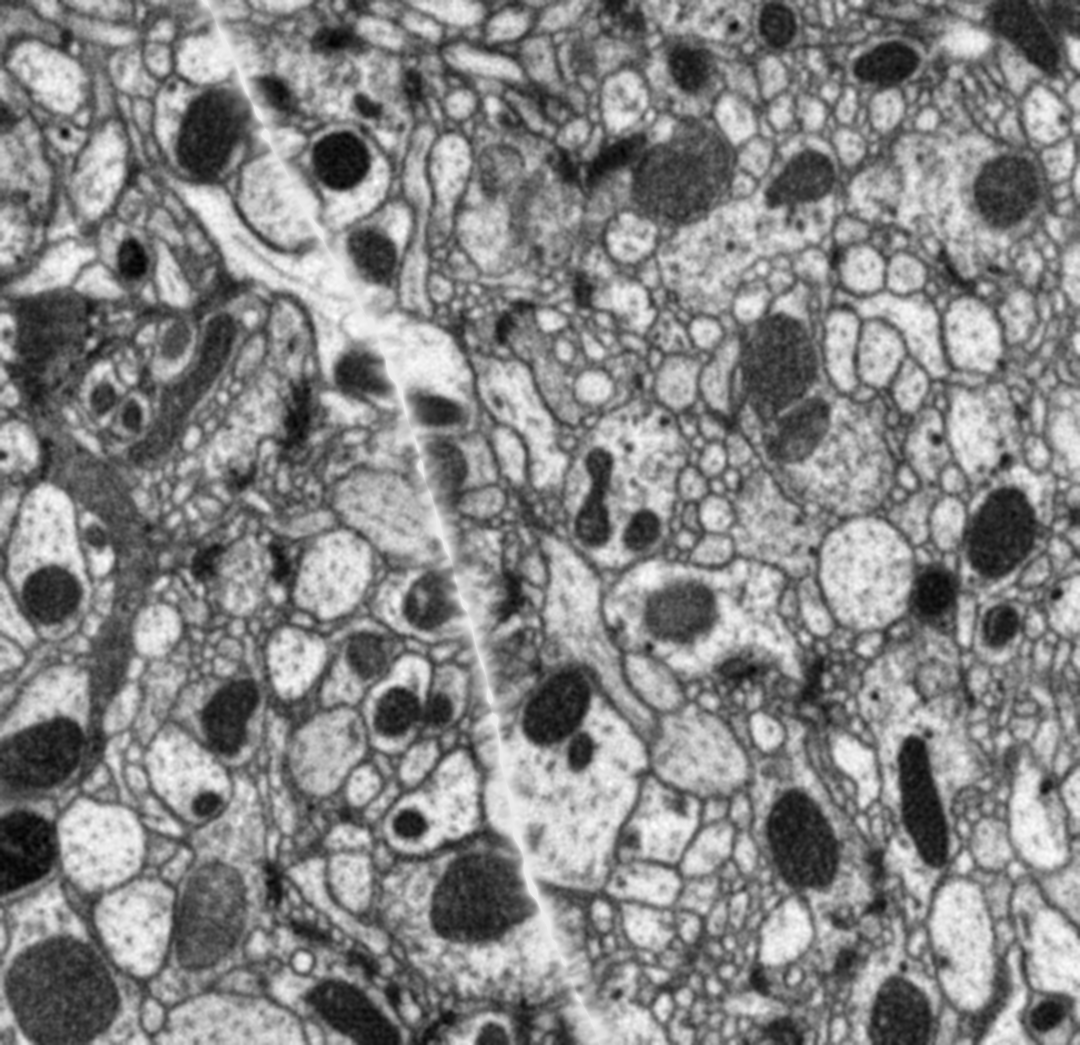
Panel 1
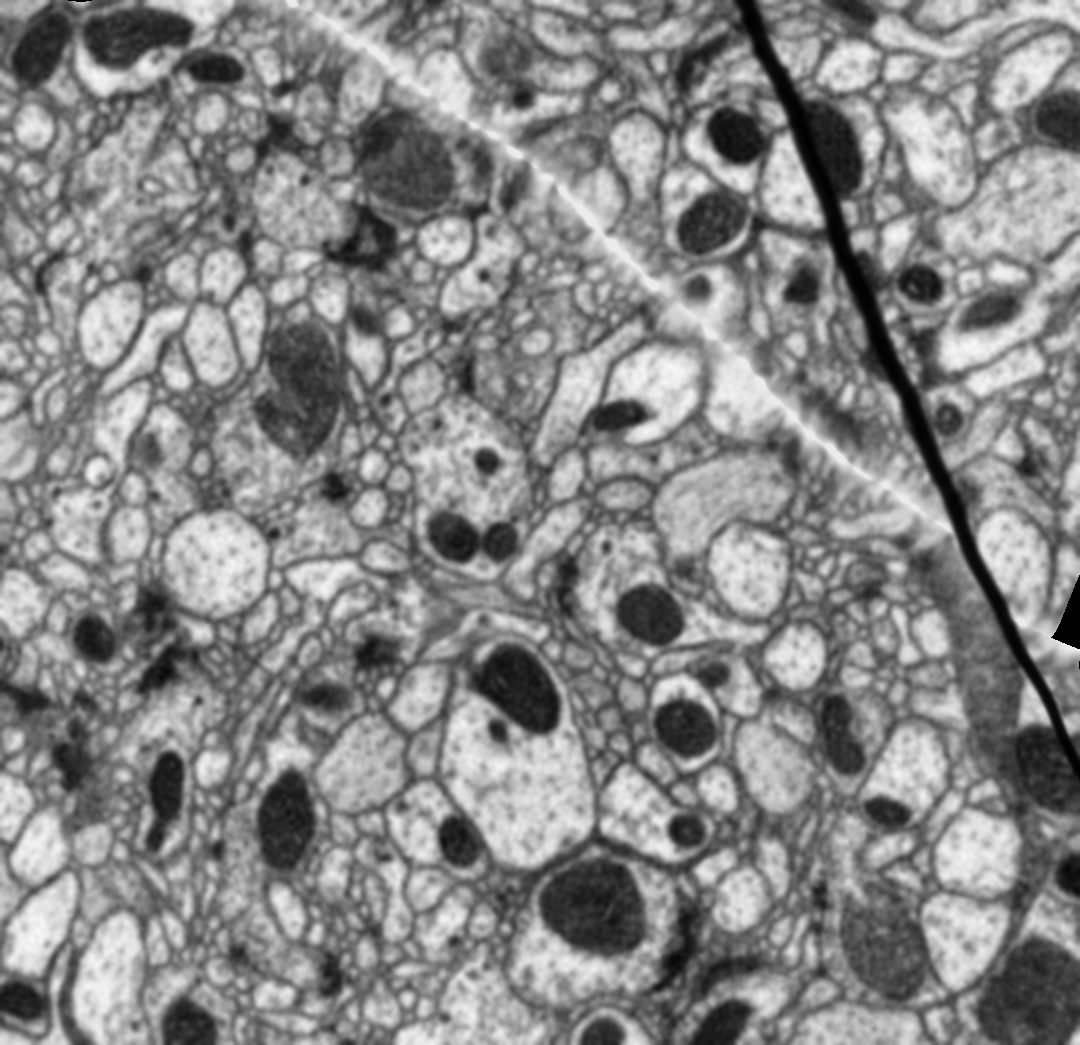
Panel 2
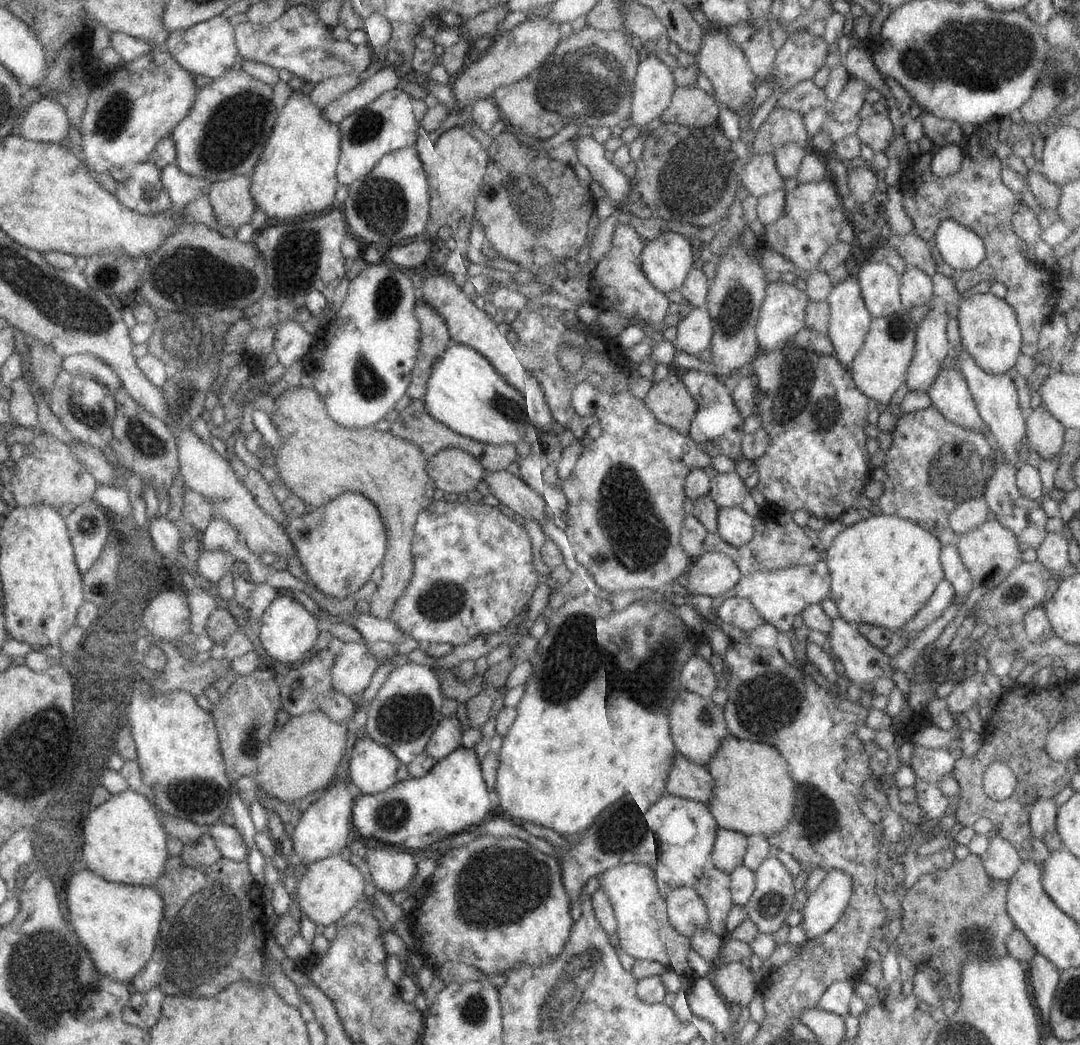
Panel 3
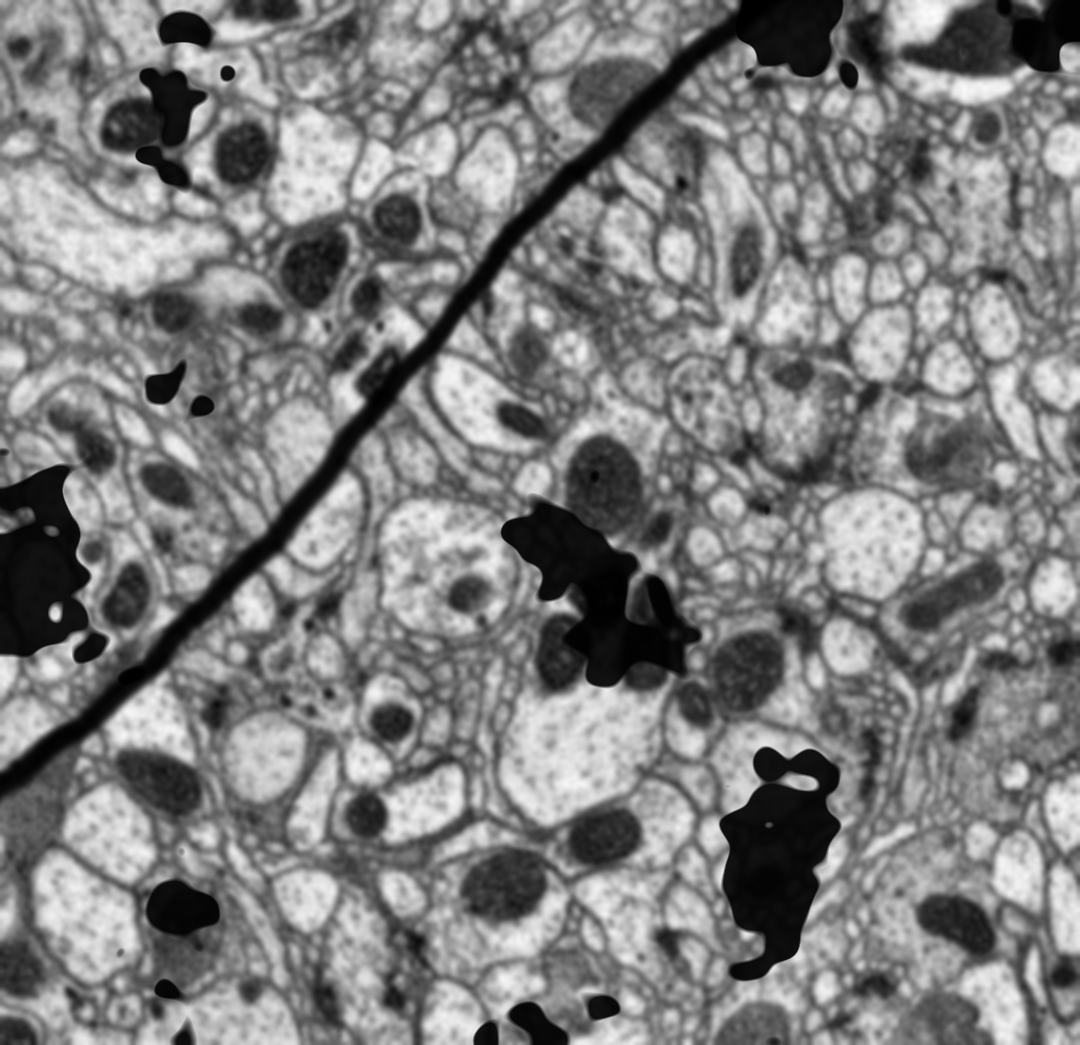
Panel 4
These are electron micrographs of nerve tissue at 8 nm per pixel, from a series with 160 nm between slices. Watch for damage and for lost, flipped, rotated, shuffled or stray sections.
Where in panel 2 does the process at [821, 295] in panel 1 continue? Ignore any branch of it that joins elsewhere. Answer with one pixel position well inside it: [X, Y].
[266, 255]

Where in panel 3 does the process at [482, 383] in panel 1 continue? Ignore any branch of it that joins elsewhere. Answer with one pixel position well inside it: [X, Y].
[468, 325]

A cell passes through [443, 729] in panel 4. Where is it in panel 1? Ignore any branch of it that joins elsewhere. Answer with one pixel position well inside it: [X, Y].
[418, 761]

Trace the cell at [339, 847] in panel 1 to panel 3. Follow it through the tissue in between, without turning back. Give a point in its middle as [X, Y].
[393, 872]

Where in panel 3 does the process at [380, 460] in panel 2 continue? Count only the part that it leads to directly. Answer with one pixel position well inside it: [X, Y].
[728, 490]

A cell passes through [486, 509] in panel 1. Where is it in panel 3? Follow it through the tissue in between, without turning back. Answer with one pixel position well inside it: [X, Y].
[454, 472]

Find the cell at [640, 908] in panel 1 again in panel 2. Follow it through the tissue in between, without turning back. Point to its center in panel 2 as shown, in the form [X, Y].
[439, 933]

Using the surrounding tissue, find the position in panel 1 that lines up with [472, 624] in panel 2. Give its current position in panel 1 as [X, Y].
[620, 627]

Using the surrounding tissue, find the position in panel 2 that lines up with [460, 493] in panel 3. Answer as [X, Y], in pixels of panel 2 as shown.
[627, 509]

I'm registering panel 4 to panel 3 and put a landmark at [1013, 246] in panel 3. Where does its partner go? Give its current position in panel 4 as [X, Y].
[1012, 230]

